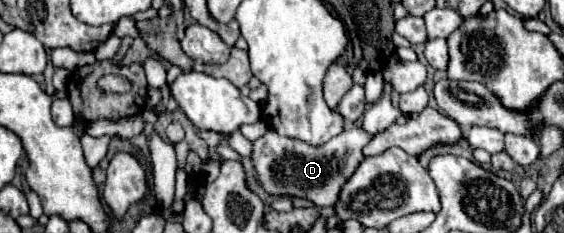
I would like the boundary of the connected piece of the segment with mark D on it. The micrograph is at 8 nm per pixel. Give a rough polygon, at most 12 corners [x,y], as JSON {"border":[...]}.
{"border":[[373,134],[253,142],[259,186],[335,206]]}

